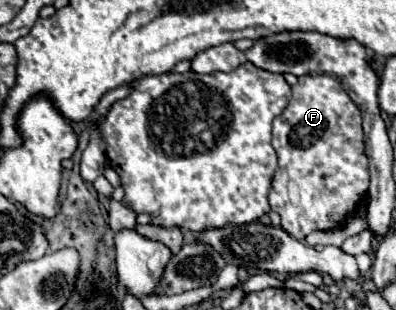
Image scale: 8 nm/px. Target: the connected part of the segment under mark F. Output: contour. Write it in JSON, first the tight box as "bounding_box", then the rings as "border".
{"bounding_box":[269,77,369,241],"border":[[[299,77],[291,91],[293,95],[289,105],[279,117],[273,119],[273,149],[277,153],[279,167],[271,183],[269,205],[275,213],[281,215],[281,227],[291,237],[303,241],[315,229],[337,229],[345,225],[347,219],[357,211],[357,205],[367,193],[369,159],[363,153],[361,111],[335,77]]]}

